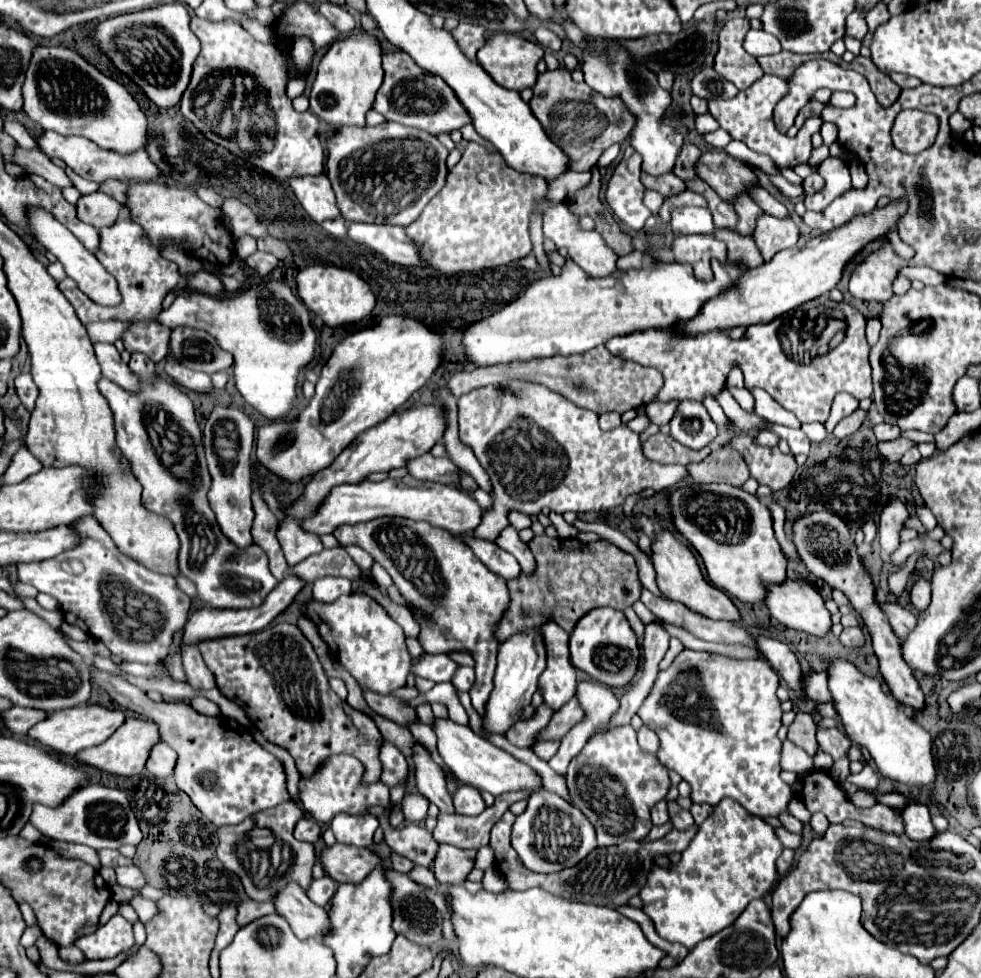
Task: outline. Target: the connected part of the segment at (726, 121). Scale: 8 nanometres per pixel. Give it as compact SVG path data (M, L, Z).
M766 74L756 84L752 84L748 90L738 92L738 96L734 96L730 100L722 100L722 98L708 100L708 112L716 118L720 128L724 128L732 136L732 140L742 140L750 150L770 156L778 168L784 168L784 166L794 168L798 164L804 164L810 158L810 152L812 152L810 138L814 132L820 130L822 118L808 118L804 122L804 126L798 130L796 138L788 138L788 136L780 134L772 120L772 108L775 108L787 91L788 82L786 80Z

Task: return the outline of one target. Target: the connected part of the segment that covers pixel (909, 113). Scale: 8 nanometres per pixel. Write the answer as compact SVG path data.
M904 110L896 116L892 142L906 154L918 154L936 140L938 118L922 110Z

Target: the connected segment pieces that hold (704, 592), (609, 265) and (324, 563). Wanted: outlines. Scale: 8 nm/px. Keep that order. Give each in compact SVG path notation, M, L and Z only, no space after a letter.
M662 532L660 536L656 536L656 542L652 544L652 552L654 552L654 568L658 574L658 588L670 598L676 600L680 604L684 604L686 608L694 610L696 614L708 616L712 620L730 620L730 622L742 622L742 616L738 612L738 608L734 606L734 602L720 592L718 588L710 586L710 582L706 582L706 578L702 576L702 570L692 554L692 550L682 544L676 536L672 536L670 532Z
M562 202L558 206L550 206L544 212L544 238L550 238L556 248L564 248L568 252L568 256L592 278L602 278L602 276L610 276L616 270L616 254L606 246L606 242L602 240L602 236L596 230L580 230L580 218L576 214L570 212L568 204Z
M342 546L322 550L320 554L306 558L304 562L296 564L292 568L292 572L296 576L300 576L302 580L308 580L308 584L312 584L316 578L324 578L324 576L342 576L348 580L360 578L360 568L354 564L354 560L346 554L346 550Z

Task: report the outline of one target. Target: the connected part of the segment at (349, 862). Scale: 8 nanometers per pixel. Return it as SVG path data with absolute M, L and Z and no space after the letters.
M334 844L326 846L320 852L320 864L326 870L330 878L336 882L352 882L358 884L368 876L368 872L380 864L380 856L372 850L364 848L352 848L346 844Z

